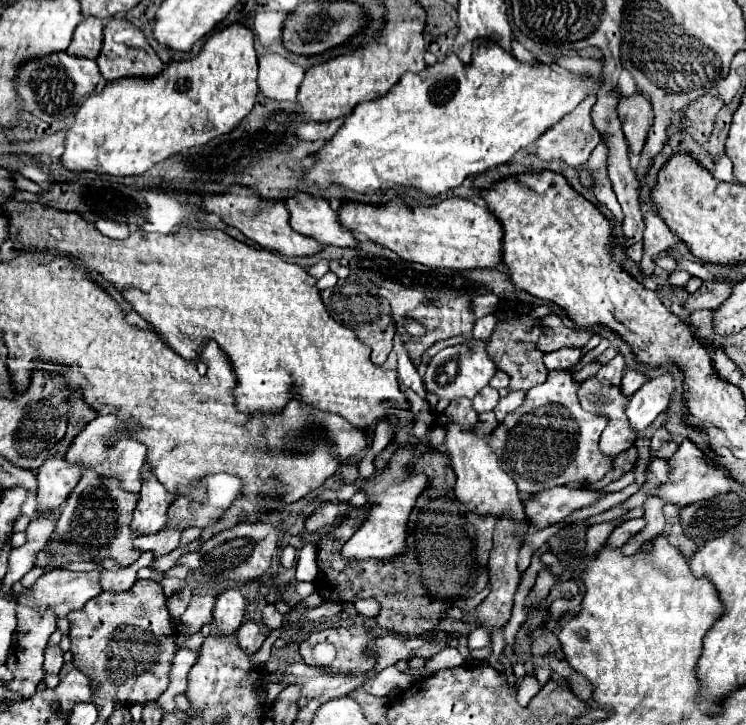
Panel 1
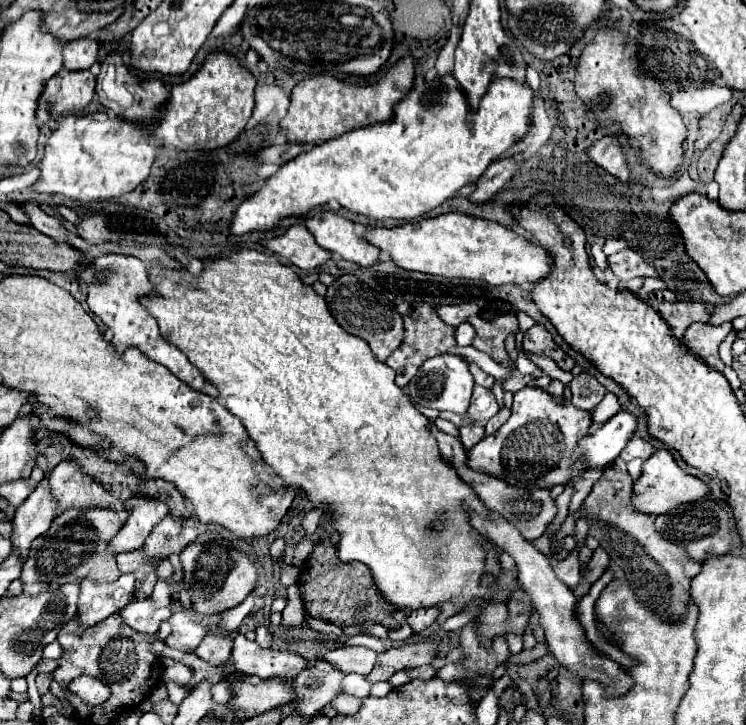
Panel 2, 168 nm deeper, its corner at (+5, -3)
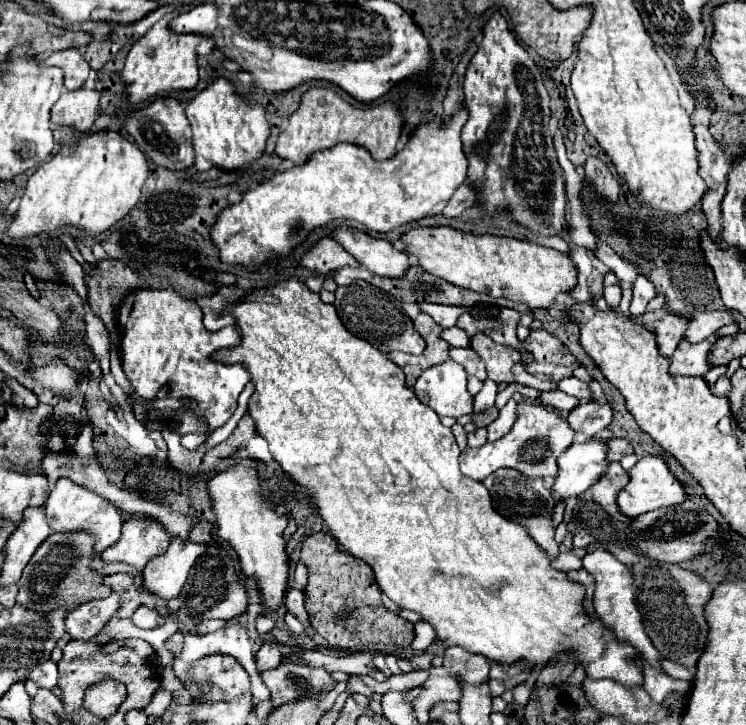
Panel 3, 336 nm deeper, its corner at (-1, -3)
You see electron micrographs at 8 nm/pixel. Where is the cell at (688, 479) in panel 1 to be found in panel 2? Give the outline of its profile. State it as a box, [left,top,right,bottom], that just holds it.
[631,449,707,515]

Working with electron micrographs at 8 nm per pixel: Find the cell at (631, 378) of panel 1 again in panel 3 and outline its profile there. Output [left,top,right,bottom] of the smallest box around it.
[569,401,613,437]

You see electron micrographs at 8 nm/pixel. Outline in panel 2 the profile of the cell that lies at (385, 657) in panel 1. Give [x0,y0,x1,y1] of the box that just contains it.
[319,647,377,675]

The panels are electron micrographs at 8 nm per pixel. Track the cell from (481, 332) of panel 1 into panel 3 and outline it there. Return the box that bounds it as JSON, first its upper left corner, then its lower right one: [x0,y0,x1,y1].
[441,327,469,347]

